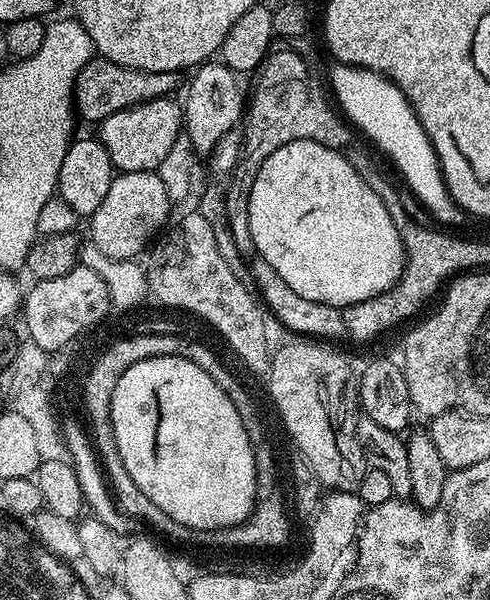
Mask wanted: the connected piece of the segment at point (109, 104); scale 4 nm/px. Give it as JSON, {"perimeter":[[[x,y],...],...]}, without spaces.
{"perimeter":[[[96,55],[86,63],[86,67],[82,67],[82,71],[76,76],[76,86],[72,92],[74,109],[86,120],[99,123],[123,109],[133,109],[136,105],[147,101],[175,94],[176,80],[178,77],[174,73],[138,71],[134,67],[122,67],[118,63]]]}

